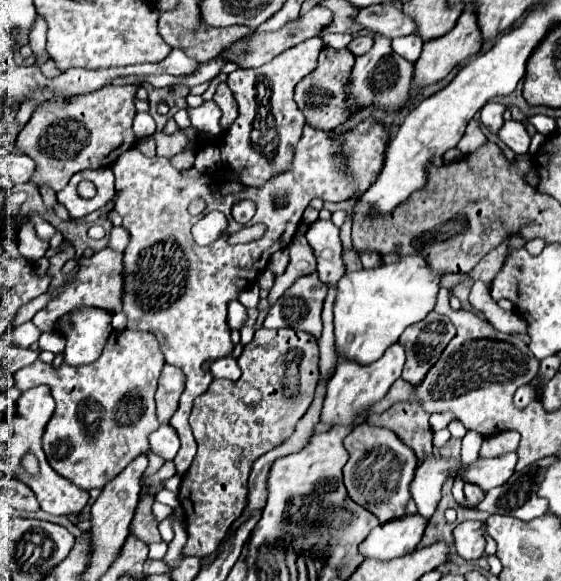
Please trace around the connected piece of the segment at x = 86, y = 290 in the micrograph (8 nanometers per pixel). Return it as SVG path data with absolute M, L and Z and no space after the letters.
M104 248L104 250L96 252L92 258L82 258L80 260L80 272L70 282L70 286L58 286L58 288L52 288L52 292L54 292L52 302L32 318L32 322L38 326L40 332L52 332L54 320L58 320L58 316L70 312L72 308L94 306L94 308L108 310L110 314L120 312L120 306L122 306L120 304L120 296L122 296L122 254L114 252L110 248Z

